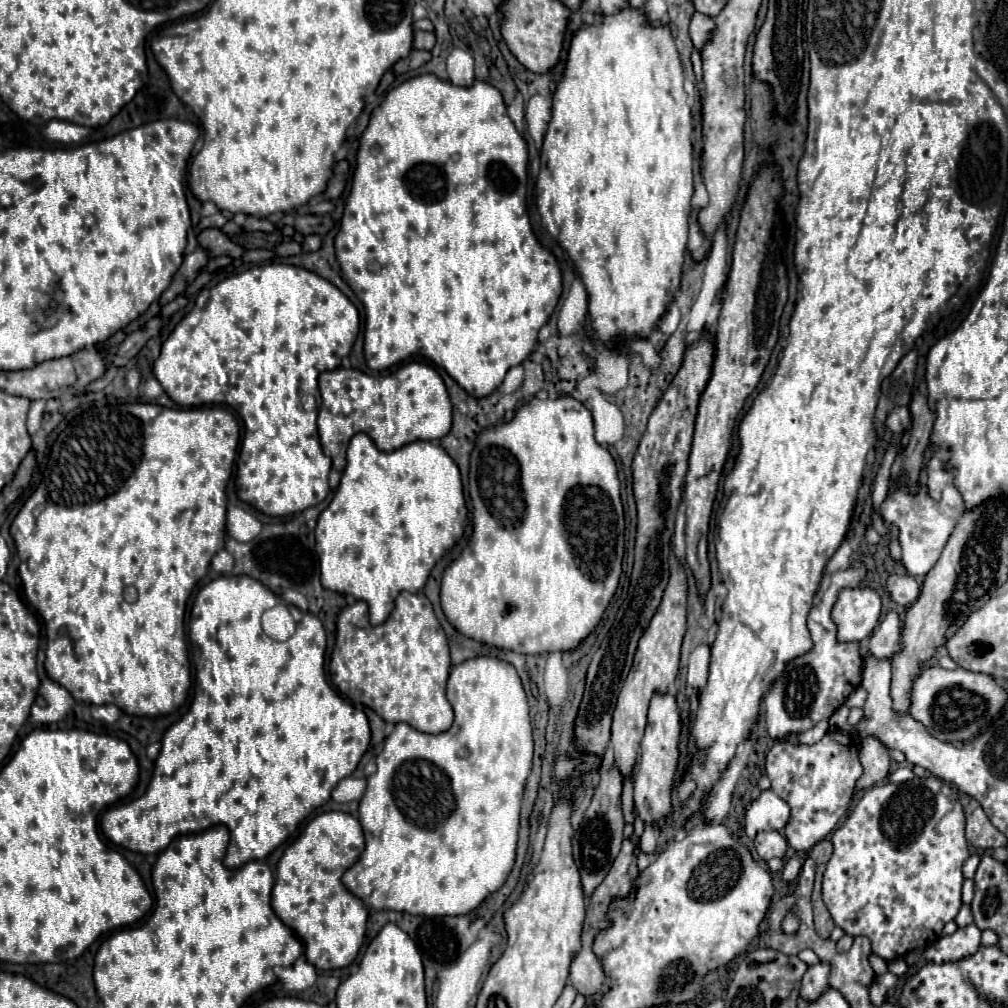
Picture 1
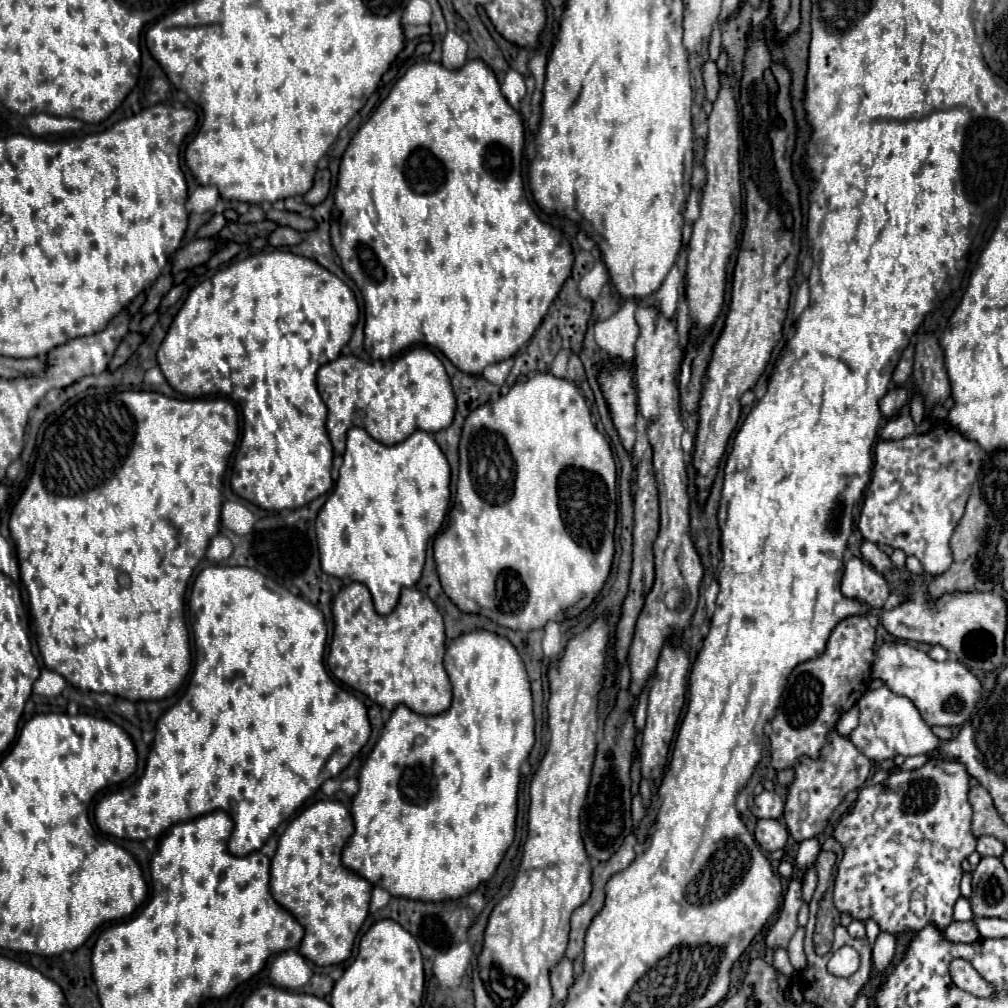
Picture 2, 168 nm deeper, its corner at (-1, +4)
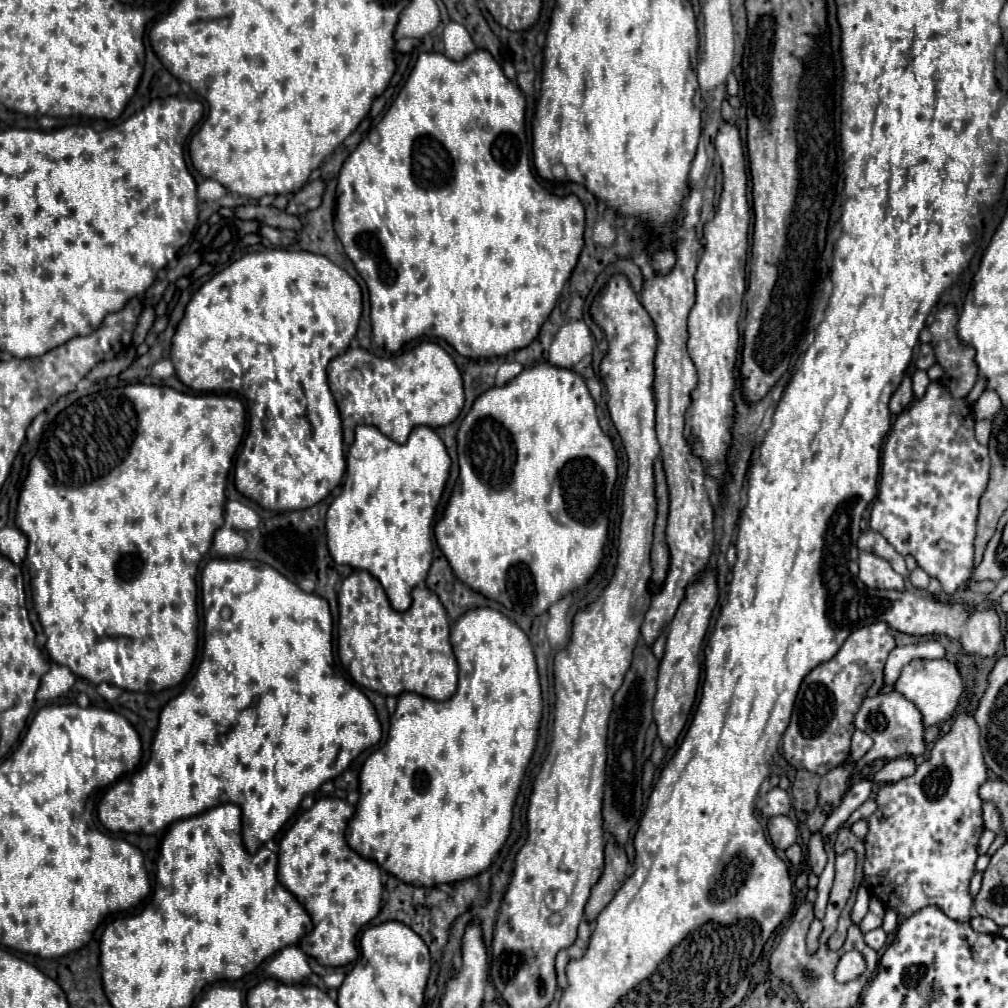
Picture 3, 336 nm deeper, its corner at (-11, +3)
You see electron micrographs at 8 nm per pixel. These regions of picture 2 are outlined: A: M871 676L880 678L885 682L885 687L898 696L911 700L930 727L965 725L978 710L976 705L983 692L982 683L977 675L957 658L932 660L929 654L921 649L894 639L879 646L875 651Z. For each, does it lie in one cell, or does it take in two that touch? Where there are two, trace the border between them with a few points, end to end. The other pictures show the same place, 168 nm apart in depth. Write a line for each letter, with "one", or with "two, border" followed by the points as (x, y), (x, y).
A: one

